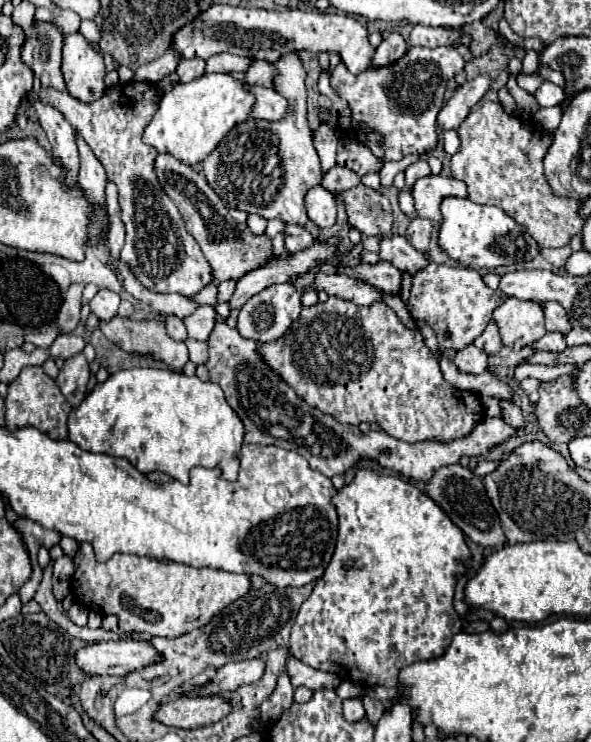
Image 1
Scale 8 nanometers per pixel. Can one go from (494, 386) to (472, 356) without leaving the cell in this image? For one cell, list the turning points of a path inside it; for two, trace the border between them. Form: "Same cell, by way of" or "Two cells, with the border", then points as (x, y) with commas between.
Two cells, with the border (453, 361), (454, 365), (460, 371), (463, 371), (467, 374), (477, 375), (488, 370)

